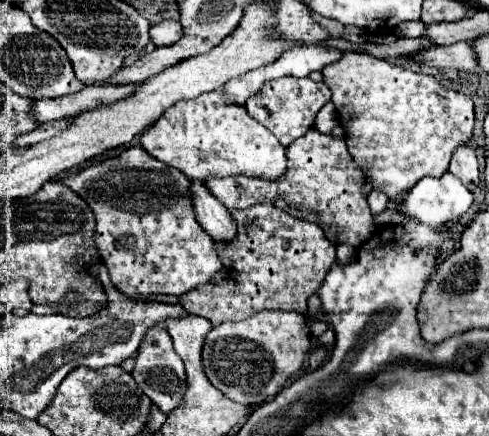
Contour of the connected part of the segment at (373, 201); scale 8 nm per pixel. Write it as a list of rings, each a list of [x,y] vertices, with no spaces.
[[[372,191],[372,193],[368,195],[368,205],[370,205],[370,211],[372,211],[372,215],[378,215],[378,213],[386,211],[388,197],[386,197],[384,193],[380,193],[380,191]]]

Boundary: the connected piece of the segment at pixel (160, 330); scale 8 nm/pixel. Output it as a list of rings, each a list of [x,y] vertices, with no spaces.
[[[154,327],[146,333],[144,341],[140,343],[138,355],[136,355],[136,367],[132,371],[132,377],[164,415],[172,413],[178,407],[178,403],[182,403],[184,393],[186,393],[186,371],[164,327]]]

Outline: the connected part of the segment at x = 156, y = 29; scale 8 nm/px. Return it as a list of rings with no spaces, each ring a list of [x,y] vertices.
[[[162,21],[150,27],[150,39],[156,47],[174,45],[182,37],[182,25],[178,21]]]

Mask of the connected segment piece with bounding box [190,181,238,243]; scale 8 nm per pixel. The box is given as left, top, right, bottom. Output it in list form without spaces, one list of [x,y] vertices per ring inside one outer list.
[[[194,181],[192,187],[192,199],[194,199],[194,209],[196,209],[196,219],[206,229],[206,233],[216,241],[216,243],[230,243],[236,239],[236,223],[232,215],[228,213],[222,203],[218,203],[204,187],[204,183]]]

